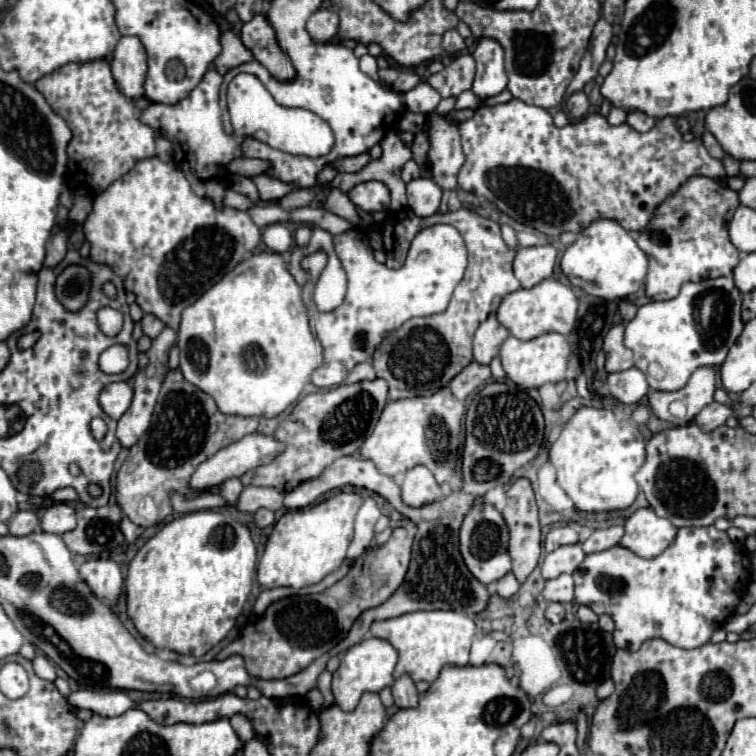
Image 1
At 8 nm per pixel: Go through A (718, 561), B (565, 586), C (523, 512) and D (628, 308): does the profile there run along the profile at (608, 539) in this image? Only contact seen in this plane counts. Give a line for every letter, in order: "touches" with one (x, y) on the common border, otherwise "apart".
A: touches (603, 549)
B: apart
C: apart
D: apart

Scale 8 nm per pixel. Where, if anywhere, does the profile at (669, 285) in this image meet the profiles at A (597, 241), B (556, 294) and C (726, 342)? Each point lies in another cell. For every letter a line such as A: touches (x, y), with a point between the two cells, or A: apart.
A: touches (646, 255)
B: apart
C: touches (686, 282)

